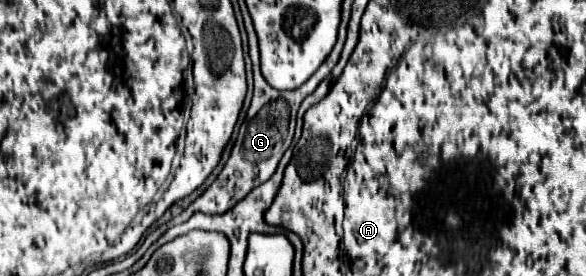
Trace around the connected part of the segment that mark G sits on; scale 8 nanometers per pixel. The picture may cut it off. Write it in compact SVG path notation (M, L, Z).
M313 75L305 85L301 85L299 89L293 91L281 91L279 99L251 99L251 107L247 111L247 119L241 125L239 137L233 145L231 157L227 161L227 165L223 167L223 171L217 175L217 179L209 185L209 189L199 195L181 215L173 217L171 221L167 221L163 227L159 227L157 233L149 235L149 239L145 241L145 247L149 247L161 233L165 233L169 227L185 223L193 213L205 213L205 215L221 215L225 211L229 211L231 207L235 207L251 189L255 189L257 185L265 183L267 179L271 179L271 175L275 173L283 153L287 151L287 147L293 141L293 133L295 133L295 119L297 119L297 109L301 105L301 101L321 83L321 75Z

